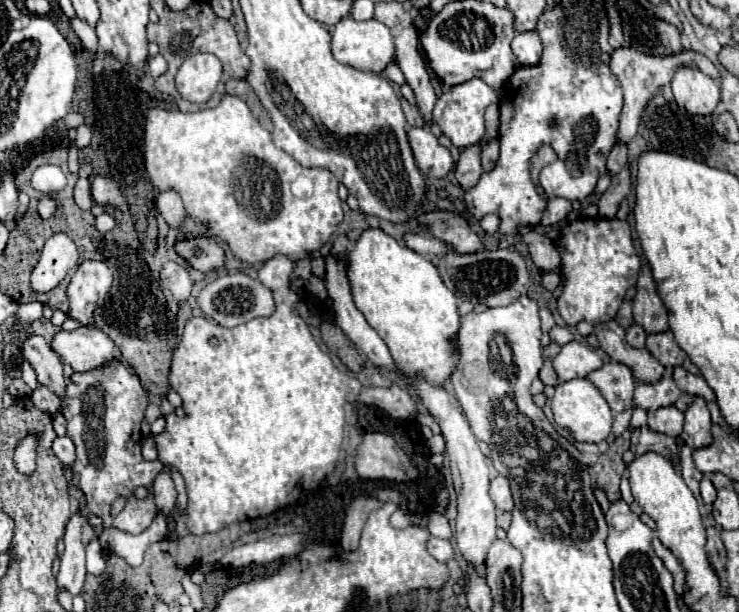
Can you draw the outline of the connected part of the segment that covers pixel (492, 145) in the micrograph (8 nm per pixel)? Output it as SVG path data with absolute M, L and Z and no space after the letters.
M492 140L492 142L488 142L488 144L482 148L482 166L484 166L486 172L490 172L490 168L496 166L496 162L498 162L498 152L500 152L498 140Z

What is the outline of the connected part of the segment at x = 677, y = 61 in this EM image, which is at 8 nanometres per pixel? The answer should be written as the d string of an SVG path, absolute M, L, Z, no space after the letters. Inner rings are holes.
M618 48L614 50L612 58L610 58L610 66L612 66L612 72L618 76L620 84L622 84L624 103L622 108L622 116L620 116L618 126L618 140L628 144L634 134L636 134L636 128L638 128L638 122L640 122L640 116L648 104L648 100L656 94L658 88L662 88L666 82L672 80L672 76L676 74L678 68L682 66L690 66L690 68L698 68L702 70L704 74L708 74L710 78L714 80L720 80L720 72L718 68L702 54L698 52L692 52L692 50L684 50L680 54L674 54L674 56L646 56L646 54L640 54L632 48Z

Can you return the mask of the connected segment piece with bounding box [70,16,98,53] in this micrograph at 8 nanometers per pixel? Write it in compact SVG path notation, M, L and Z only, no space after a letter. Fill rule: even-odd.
M76 16L70 18L70 26L72 26L72 30L76 32L76 36L80 38L83 47L91 53L96 53L98 48L98 38L95 28L88 26L86 22L82 22L82 20L76 18Z

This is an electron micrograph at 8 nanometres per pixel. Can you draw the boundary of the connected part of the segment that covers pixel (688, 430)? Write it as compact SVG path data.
M694 398L690 408L684 412L684 430L680 438L684 440L686 446L690 448L704 448L710 446L712 434L710 434L712 422L710 422L710 412L706 406L704 398Z

